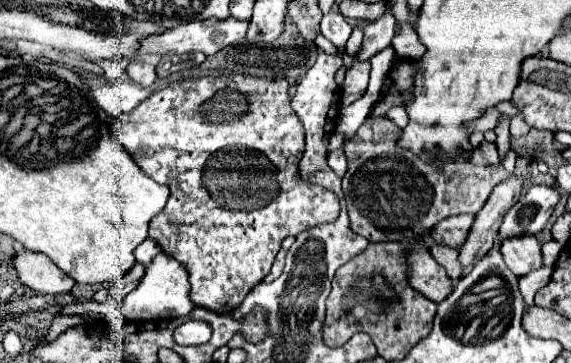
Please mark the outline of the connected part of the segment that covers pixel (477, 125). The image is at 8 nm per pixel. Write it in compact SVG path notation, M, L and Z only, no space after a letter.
M491 108L481 118L464 124L464 127L469 132L486 132L488 130L494 130L501 117L501 113L495 111L495 108Z

